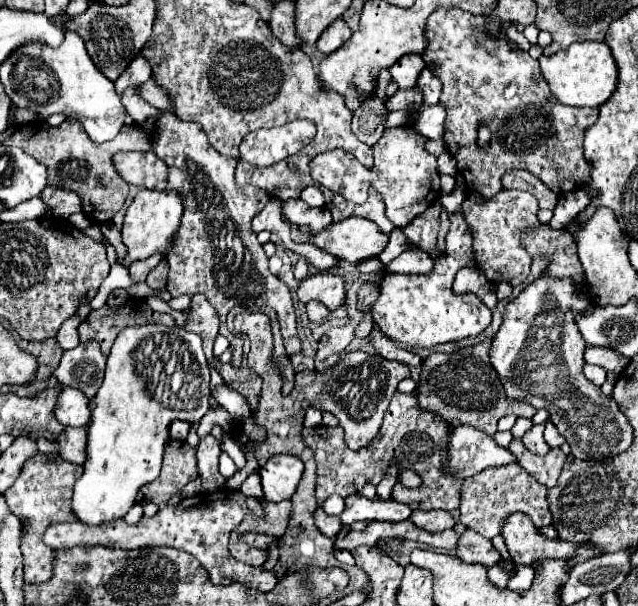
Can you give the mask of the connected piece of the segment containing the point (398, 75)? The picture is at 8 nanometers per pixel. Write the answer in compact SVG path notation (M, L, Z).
M409 53L409 55L401 57L401 59L389 69L389 73L391 73L391 77L393 77L393 81L397 83L399 89L411 89L411 87L415 87L417 77L419 77L419 73L421 73L423 67L425 67L423 57L417 55L417 53L413 53L413 55Z

